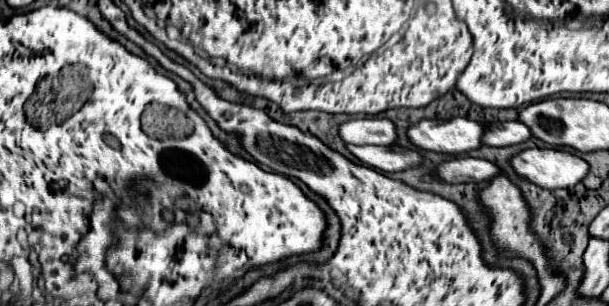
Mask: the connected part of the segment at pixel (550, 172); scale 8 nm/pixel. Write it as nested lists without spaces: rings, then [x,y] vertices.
[[[525,149],[511,157],[513,171],[541,189],[569,189],[589,171],[589,165],[569,151]]]

